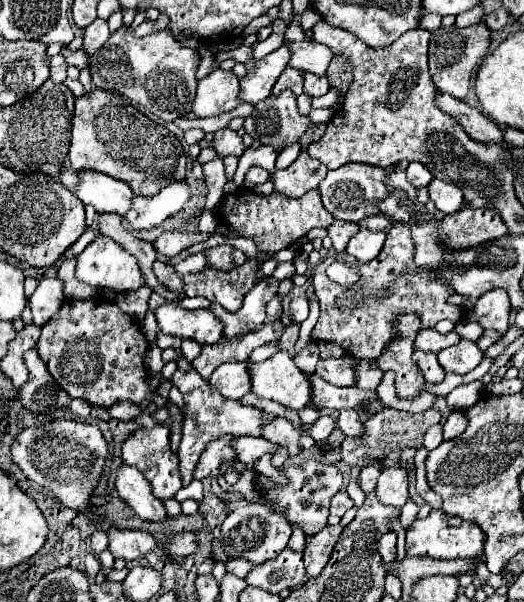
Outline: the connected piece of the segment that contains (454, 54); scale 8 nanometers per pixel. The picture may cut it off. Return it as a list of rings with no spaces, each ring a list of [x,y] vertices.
[[[473,24],[467,28],[441,26],[439,30],[433,30],[429,38],[429,72],[433,76],[435,88],[465,100],[471,84],[471,72],[479,66],[479,60],[485,58],[489,50],[489,38],[489,28],[485,24]]]

